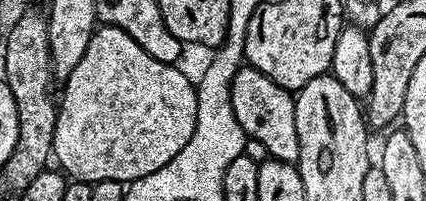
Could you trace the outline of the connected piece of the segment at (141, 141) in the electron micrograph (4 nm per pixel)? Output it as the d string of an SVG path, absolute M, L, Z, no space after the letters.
M97 27L90 38L90 46L86 46L86 54L82 54L82 62L78 62L78 66L74 66L70 78L63 81L62 88L64 88L64 93L59 93L58 96L52 156L61 164L57 165L71 179L84 180L87 184L95 185L107 180L131 182L138 178L146 178L146 174L154 174L154 170L162 170L162 166L166 166L166 162L170 162L170 158L174 158L174 154L178 154L178 150L182 150L182 146L186 146L186 142L190 142L190 134L194 134L196 86L187 80L186 75L179 71L176 64L158 62L158 58L150 58L150 54L146 54L146 50L142 50L142 46L138 46L138 42L134 42L134 38L130 38L130 34L126 34L126 30L121 28Z

